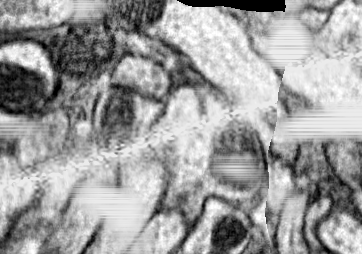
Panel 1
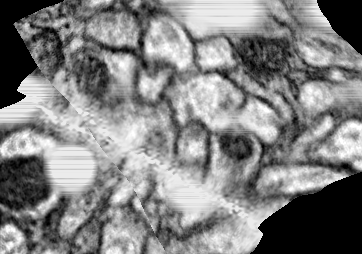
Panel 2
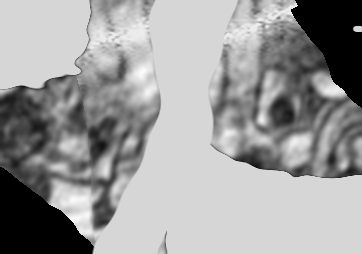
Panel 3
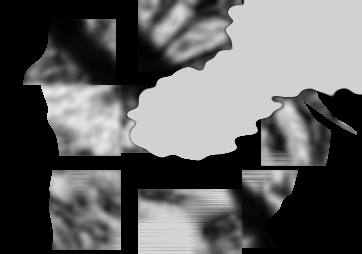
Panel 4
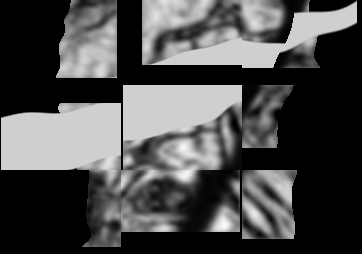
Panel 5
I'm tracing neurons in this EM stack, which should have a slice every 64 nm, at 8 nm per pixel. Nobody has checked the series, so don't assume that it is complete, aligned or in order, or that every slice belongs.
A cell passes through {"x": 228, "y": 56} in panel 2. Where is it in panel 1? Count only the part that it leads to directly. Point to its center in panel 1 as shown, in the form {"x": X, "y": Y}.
{"x": 284, "y": 145}

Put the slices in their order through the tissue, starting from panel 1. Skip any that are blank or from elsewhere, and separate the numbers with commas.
1, 3, 5, 4, 2

